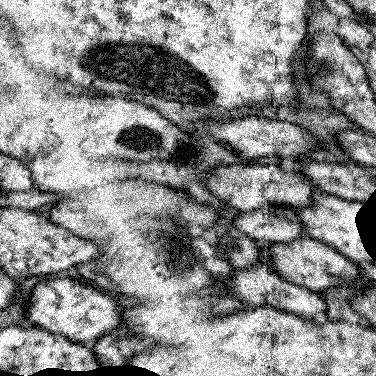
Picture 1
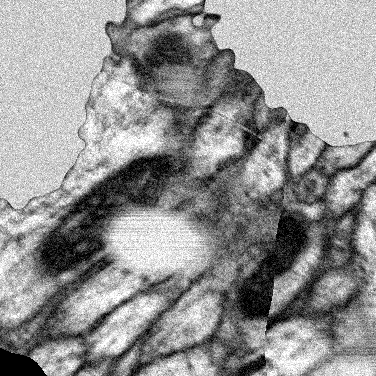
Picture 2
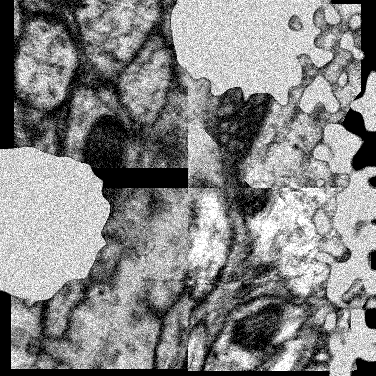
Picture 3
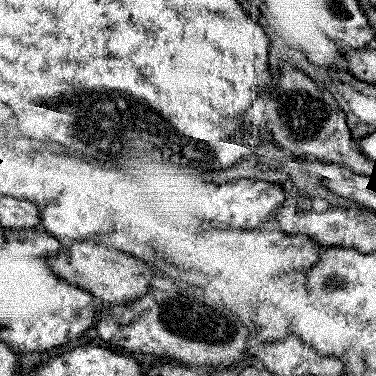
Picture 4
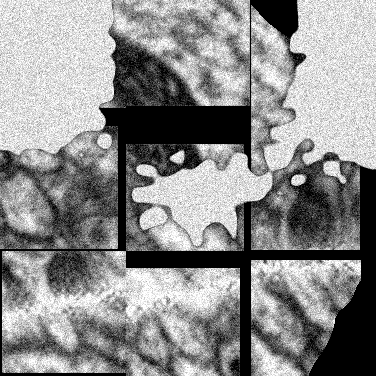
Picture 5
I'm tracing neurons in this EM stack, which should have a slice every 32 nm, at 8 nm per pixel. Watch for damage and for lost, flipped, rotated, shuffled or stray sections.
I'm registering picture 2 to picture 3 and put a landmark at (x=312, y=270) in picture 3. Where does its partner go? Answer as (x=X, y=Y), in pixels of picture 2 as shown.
(x=117, y=82)

